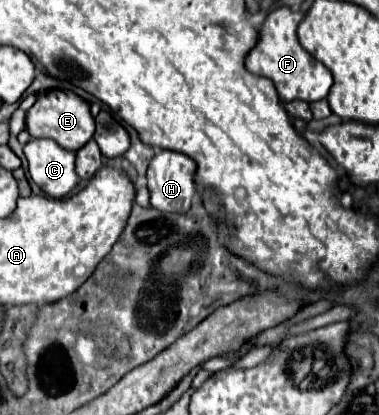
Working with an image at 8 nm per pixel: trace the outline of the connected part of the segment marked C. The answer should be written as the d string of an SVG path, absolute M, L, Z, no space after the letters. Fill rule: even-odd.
M30 140L24 146L24 154L28 160L28 172L32 180L52 198L64 198L68 196L80 182L76 174L76 152L68 152L62 146L58 146L52 140Z

